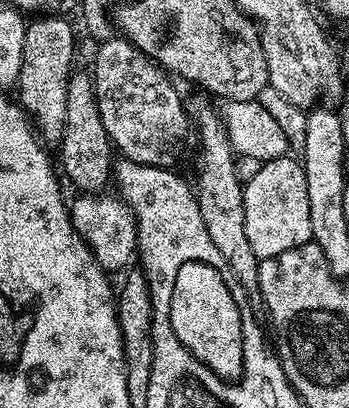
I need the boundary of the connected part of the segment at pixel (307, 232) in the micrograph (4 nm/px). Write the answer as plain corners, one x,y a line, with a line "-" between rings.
292,156
267,160
244,187
246,234
257,259
276,257
312,240
308,183
303,165

